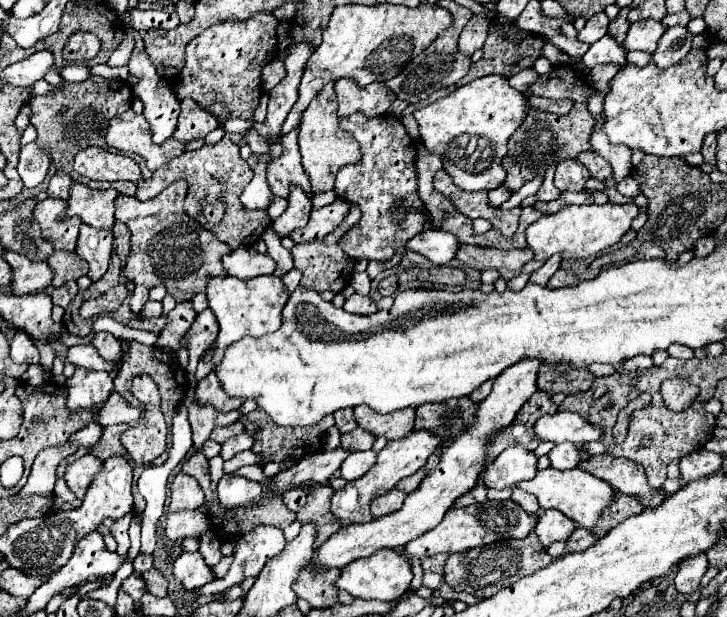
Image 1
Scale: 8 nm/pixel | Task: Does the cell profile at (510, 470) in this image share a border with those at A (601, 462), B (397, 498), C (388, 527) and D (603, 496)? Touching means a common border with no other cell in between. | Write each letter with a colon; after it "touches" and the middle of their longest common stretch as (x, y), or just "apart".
A: apart
B: apart
C: touches (483, 472)
D: touches (526, 479)

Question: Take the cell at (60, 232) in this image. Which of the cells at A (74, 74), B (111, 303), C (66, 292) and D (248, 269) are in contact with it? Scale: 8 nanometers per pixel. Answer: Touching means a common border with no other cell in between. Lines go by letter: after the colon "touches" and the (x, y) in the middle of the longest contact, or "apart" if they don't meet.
A: apart
B: apart
C: apart
D: apart

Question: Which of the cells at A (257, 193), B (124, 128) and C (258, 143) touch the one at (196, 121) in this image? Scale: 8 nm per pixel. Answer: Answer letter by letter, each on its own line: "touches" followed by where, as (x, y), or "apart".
A: apart
B: touches (178, 139)
C: apart

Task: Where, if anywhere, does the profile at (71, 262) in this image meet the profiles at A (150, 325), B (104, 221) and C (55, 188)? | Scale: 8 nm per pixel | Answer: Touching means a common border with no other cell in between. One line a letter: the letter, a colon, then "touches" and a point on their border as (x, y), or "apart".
A: apart
B: apart
C: apart

